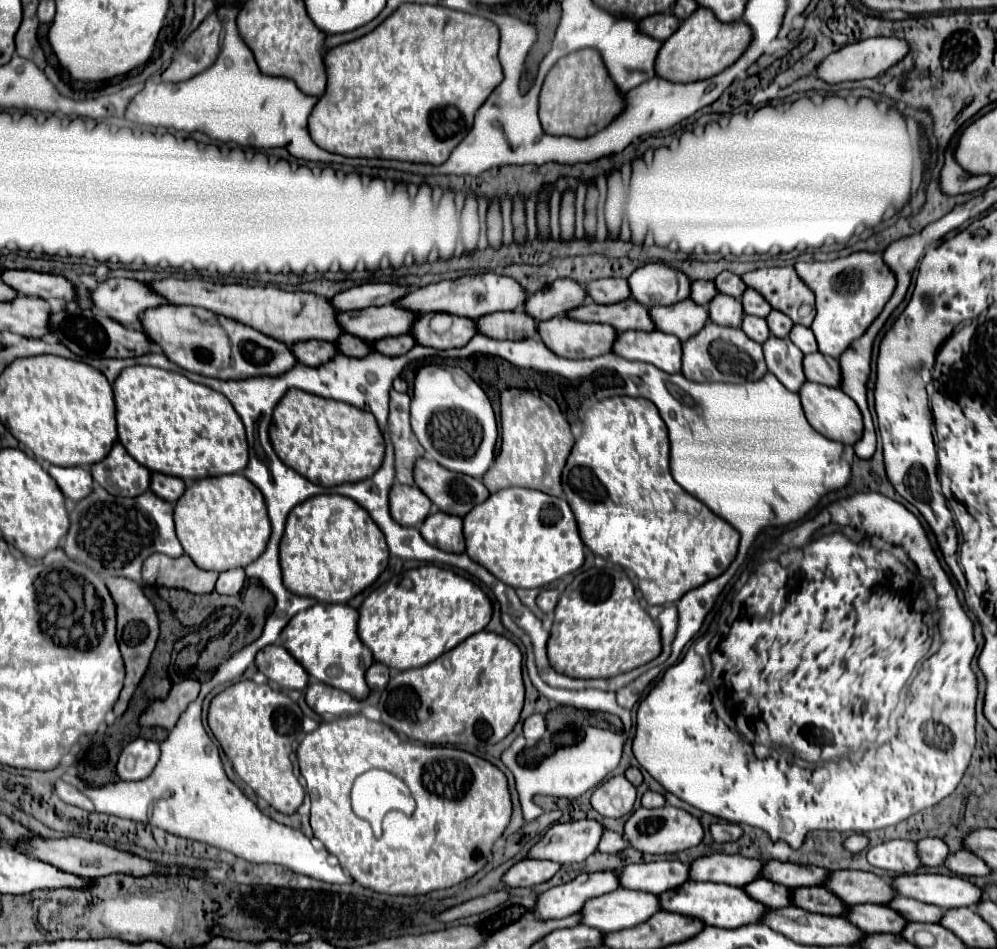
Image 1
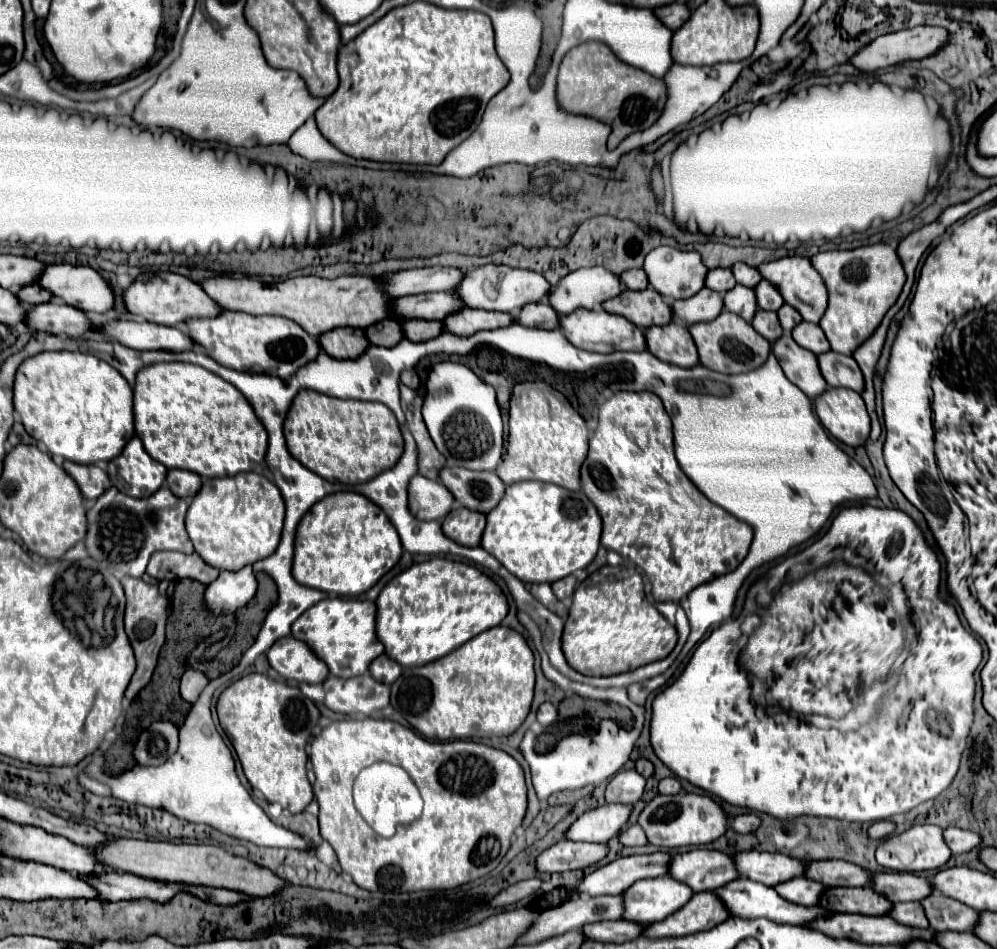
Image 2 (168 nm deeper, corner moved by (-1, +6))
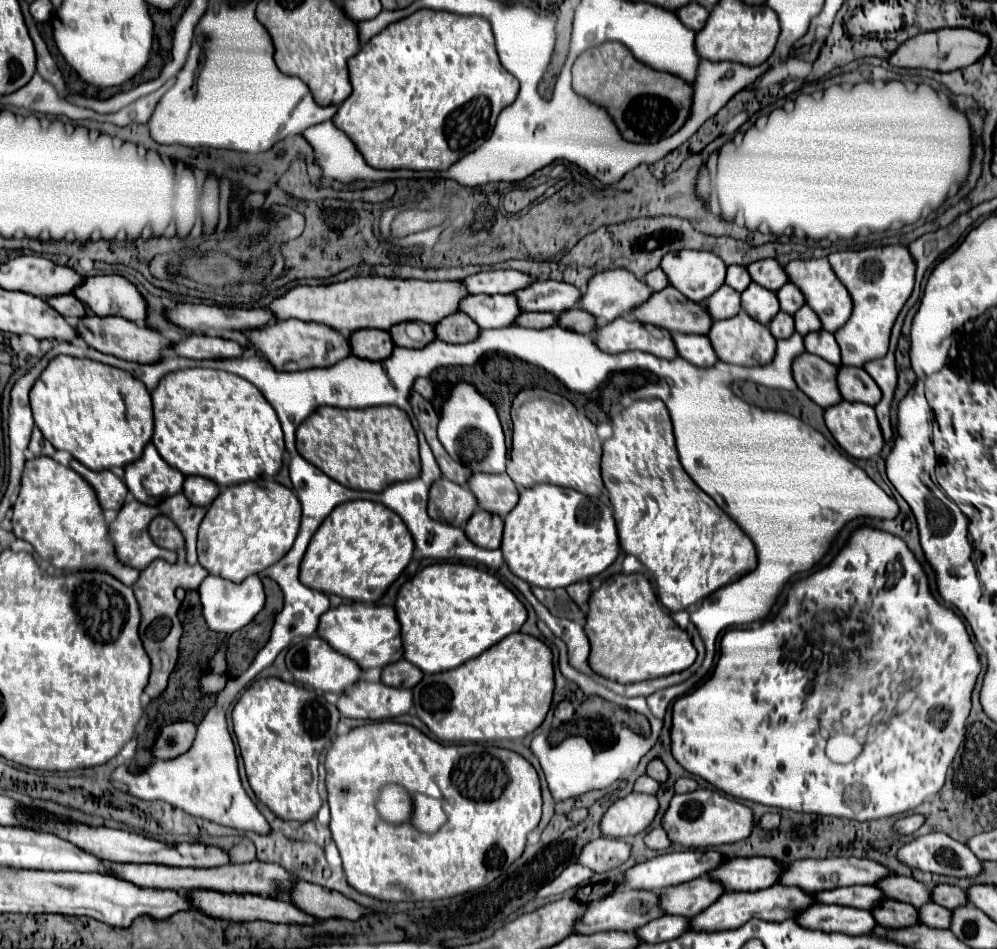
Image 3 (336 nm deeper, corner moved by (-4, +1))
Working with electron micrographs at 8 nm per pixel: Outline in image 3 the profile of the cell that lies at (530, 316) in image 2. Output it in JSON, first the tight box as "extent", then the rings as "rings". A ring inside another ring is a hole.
{"extent":[557,308,595,334],"rings":[[[569,308],[567,312],[559,314],[557,326],[573,330],[573,332],[579,332],[579,334],[593,334],[595,320],[587,312],[583,312],[579,308]]]}

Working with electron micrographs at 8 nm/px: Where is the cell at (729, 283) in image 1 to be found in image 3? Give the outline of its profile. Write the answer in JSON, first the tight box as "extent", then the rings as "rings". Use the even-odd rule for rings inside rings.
{"extent":[747,258,787,292],"rings":[[[771,258],[749,264],[747,272],[755,284],[759,284],[767,290],[773,290],[773,292],[777,292],[787,282],[787,274],[785,274],[783,266]]]}

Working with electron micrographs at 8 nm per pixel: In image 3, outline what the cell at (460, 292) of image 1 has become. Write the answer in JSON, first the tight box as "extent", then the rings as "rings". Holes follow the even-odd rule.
{"extent":[513,280,581,316],"rings":[[[533,280],[527,288],[513,294],[525,312],[551,312],[555,316],[573,308],[581,296],[575,286],[555,280]]]}

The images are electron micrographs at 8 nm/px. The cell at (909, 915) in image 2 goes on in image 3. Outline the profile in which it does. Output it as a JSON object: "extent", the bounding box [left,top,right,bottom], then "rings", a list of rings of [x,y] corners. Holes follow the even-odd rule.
{"extent":[919,902,951,928],"rings":[[[927,902],[923,904],[923,908],[919,908],[919,922],[931,928],[949,928],[949,920],[951,920],[951,912],[939,904]]]}

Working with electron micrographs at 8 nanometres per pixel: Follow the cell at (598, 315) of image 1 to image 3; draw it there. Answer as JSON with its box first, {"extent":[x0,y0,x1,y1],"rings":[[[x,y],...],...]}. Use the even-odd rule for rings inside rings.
{"extent":[633,286,713,334],"rings":[[[673,286],[653,292],[639,308],[635,308],[633,316],[643,324],[661,326],[671,334],[705,334],[713,324],[701,304],[687,300]]]}

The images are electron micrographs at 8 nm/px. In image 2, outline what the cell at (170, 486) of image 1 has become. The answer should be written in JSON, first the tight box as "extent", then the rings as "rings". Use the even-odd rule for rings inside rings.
{"extent":[166,469,202,497],"rings":[[[172,469],[168,471],[168,477],[166,477],[166,485],[170,487],[170,491],[174,495],[180,495],[180,497],[194,497],[200,487],[202,487],[202,477],[192,473],[192,471],[184,471],[184,469]]]}

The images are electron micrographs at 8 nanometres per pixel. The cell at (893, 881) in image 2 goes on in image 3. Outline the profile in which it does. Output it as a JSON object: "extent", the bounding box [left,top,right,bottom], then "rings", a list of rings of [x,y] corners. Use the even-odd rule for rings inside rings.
{"extent":[931,884,967,908],"rings":[[[939,884],[937,888],[931,888],[931,900],[943,908],[957,908],[961,904],[967,904],[967,896],[965,890],[955,888],[955,886],[947,886],[947,884]]]}

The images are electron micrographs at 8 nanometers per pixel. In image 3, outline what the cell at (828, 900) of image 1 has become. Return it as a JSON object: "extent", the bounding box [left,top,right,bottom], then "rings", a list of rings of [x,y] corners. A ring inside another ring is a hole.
{"extent":[871,900,917,928],"rings":[[[881,900],[871,914],[875,916],[877,924],[883,928],[905,928],[917,924],[917,908],[897,900]]]}

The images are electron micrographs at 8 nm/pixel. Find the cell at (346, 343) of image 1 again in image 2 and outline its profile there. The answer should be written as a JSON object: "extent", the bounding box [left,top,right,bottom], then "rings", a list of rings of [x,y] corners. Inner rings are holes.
{"extent":[366,319,404,347],"rings":[[[384,319],[384,321],[368,327],[366,335],[368,335],[368,339],[372,339],[372,345],[394,347],[404,339],[404,329],[402,329],[402,323],[398,323],[394,319]]]}

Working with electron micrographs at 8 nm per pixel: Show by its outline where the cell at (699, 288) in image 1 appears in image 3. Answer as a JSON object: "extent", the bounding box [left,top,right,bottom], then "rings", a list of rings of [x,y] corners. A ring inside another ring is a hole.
{"extent":[725,266,751,292],"rings":[[[729,266],[727,276],[725,276],[725,284],[729,284],[737,292],[743,292],[751,284],[751,278],[743,266]]]}

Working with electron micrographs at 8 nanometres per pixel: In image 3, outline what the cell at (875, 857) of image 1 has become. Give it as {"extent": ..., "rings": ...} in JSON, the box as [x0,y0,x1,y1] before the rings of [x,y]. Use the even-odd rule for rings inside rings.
{"extent":[897,832,981,878],"rings":[[[929,832],[925,836],[919,836],[919,838],[903,844],[897,852],[897,860],[911,870],[957,876],[957,878],[967,878],[967,876],[975,876],[981,872],[981,860],[975,858],[975,854],[965,844],[953,840],[945,832]]]}

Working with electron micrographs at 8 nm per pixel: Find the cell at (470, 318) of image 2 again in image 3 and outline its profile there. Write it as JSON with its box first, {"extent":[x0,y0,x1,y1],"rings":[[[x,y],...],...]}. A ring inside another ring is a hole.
{"extent":[513,312,555,328],"rings":[[[523,312],[519,320],[515,320],[513,326],[523,326],[523,328],[549,328],[555,324],[555,314],[549,312]]]}

